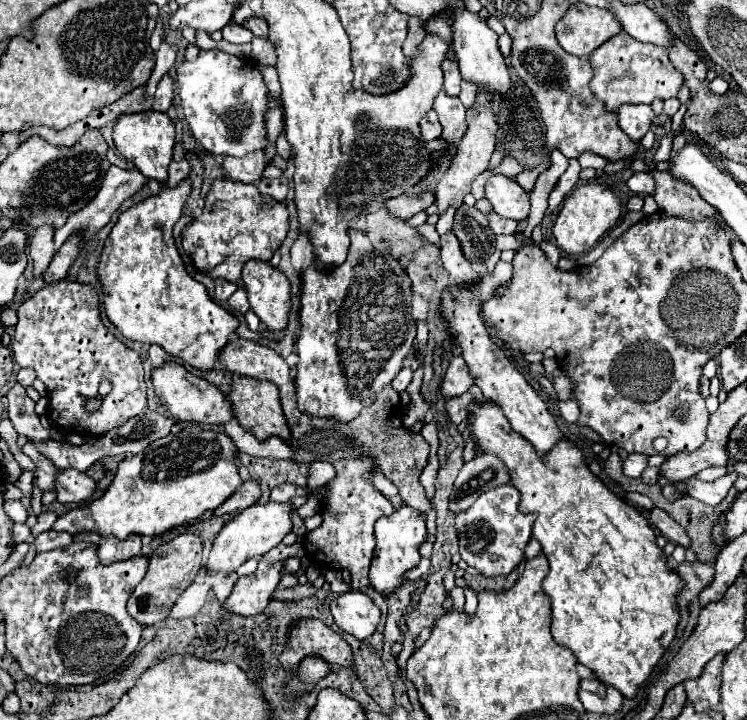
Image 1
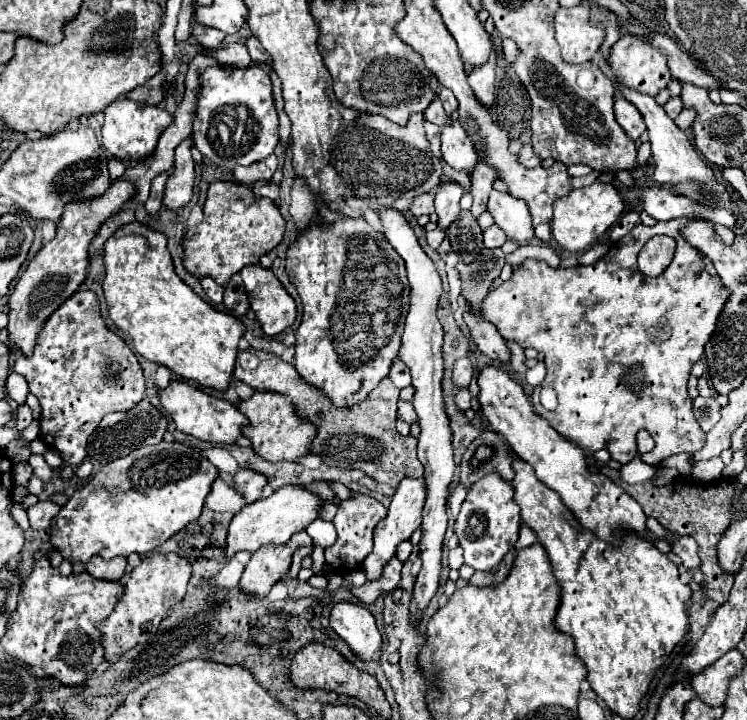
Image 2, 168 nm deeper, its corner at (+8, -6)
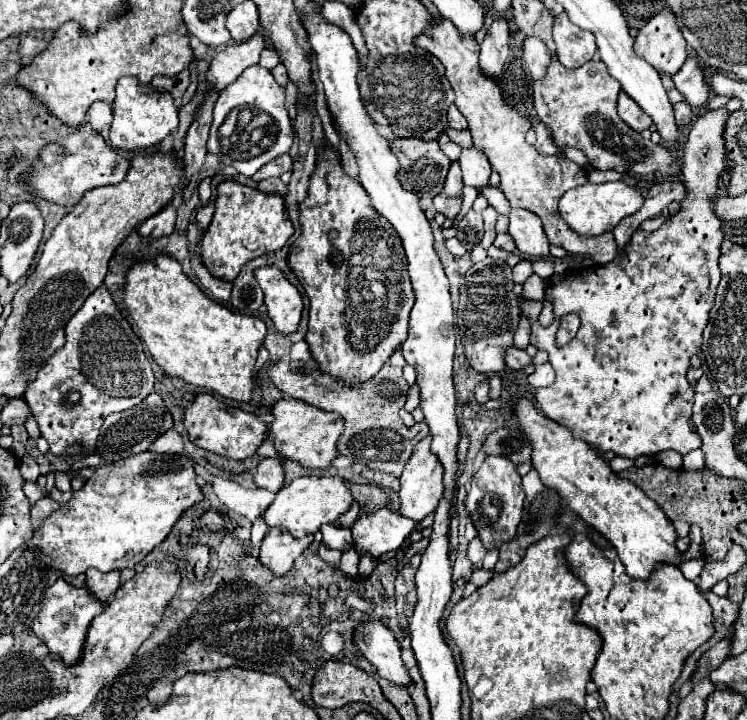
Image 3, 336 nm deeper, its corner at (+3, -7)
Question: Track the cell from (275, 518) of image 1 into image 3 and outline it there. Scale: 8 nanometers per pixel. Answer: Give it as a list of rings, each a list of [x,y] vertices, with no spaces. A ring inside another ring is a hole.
[[[301,476],[291,484],[283,486],[275,500],[263,512],[263,520],[267,528],[283,528],[289,530],[293,538],[303,538],[307,534],[315,534],[321,524],[331,524],[351,506],[351,492],[341,478],[317,478],[317,476]]]

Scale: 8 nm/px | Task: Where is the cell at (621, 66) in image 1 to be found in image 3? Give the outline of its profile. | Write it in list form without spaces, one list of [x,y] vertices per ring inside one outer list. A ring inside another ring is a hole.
[[[663,8],[639,30],[633,48],[639,58],[667,76],[673,76],[687,58],[687,42],[669,8]]]

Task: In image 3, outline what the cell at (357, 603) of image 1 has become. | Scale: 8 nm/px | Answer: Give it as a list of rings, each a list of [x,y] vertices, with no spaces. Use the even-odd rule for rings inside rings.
[[[365,620],[355,626],[353,642],[359,652],[375,666],[381,678],[387,678],[395,684],[411,684],[411,676],[401,660],[401,648],[393,632],[375,620]]]

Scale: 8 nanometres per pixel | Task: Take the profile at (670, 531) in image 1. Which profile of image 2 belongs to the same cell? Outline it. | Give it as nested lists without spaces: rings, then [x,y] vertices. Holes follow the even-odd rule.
[[[668,531],[668,541],[672,543],[672,551],[682,559],[682,565],[690,569],[700,569],[700,557],[698,557],[698,545],[694,537],[680,537],[674,541],[674,535]]]

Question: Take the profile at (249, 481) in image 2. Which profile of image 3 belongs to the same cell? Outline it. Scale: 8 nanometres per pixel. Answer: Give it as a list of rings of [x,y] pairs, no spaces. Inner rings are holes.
[[[265,458],[259,462],[257,472],[253,474],[257,488],[277,492],[283,486],[283,466],[279,458]]]

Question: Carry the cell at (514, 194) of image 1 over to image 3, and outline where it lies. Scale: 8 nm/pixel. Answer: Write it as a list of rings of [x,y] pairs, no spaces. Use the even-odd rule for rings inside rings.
[[[511,208],[507,218],[509,218],[509,234],[515,240],[517,252],[521,256],[531,258],[549,256],[549,240],[541,228],[541,220],[535,214],[523,208]]]

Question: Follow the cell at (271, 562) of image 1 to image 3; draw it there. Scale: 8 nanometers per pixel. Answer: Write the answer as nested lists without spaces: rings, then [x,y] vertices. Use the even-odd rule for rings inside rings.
[[[271,530],[261,542],[259,562],[277,578],[281,578],[291,570],[295,558],[301,556],[311,542],[313,542],[311,534],[297,540],[287,530]]]

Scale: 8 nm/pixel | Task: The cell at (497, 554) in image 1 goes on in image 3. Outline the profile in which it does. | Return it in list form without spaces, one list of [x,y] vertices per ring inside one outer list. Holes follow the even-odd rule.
[[[487,456],[481,470],[473,476],[471,490],[465,498],[465,506],[469,508],[469,518],[475,524],[477,536],[487,552],[515,538],[523,514],[523,502],[525,502],[525,492],[521,488],[521,478],[515,470],[515,464],[511,464],[511,460],[507,460],[505,456]]]

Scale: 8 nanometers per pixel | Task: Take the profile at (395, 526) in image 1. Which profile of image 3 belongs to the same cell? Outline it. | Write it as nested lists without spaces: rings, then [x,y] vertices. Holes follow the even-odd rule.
[[[427,436],[415,446],[415,450],[413,450],[411,458],[407,460],[405,470],[403,470],[401,478],[399,478],[401,480],[399,514],[405,516],[405,518],[411,518],[415,522],[421,522],[425,516],[433,514],[439,500],[441,500],[441,496],[443,496],[443,466],[439,464],[437,456],[431,452],[429,442],[431,442],[431,438]]]

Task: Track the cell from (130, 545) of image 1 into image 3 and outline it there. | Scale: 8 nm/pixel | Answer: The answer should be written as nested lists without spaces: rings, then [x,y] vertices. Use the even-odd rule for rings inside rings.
[[[91,568],[87,574],[87,588],[101,600],[101,602],[107,602],[121,586],[119,582],[119,576],[121,572],[99,572],[95,568]]]

